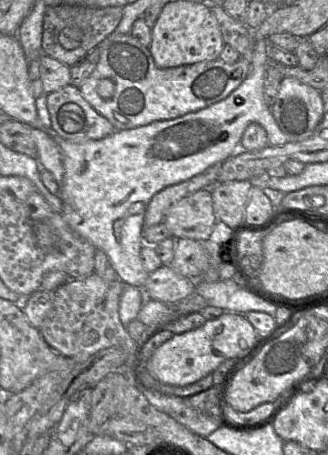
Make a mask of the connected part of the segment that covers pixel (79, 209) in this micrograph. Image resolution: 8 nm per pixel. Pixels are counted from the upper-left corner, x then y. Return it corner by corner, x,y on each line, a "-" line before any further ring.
268,39
256,40
246,79
227,98
198,111
116,130
97,140
72,142
53,134
63,157
64,176
59,188
61,213
77,234
108,255
118,278
125,284
143,288
149,276
140,252
145,244
144,216
155,194
234,155
240,149
243,132
250,123
263,126
270,146
288,142
264,100
268,46

